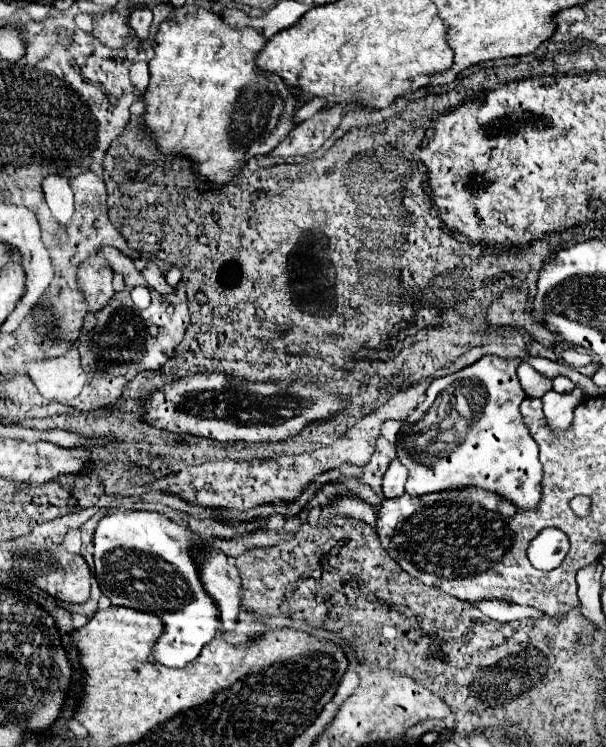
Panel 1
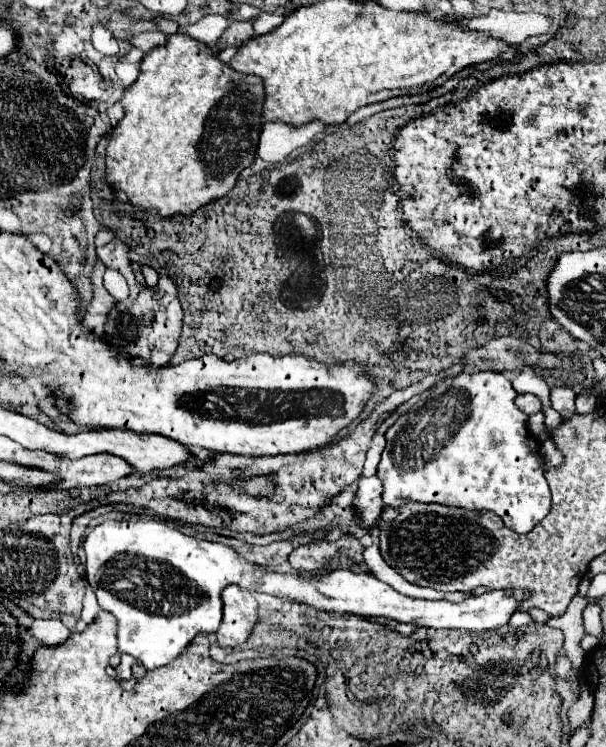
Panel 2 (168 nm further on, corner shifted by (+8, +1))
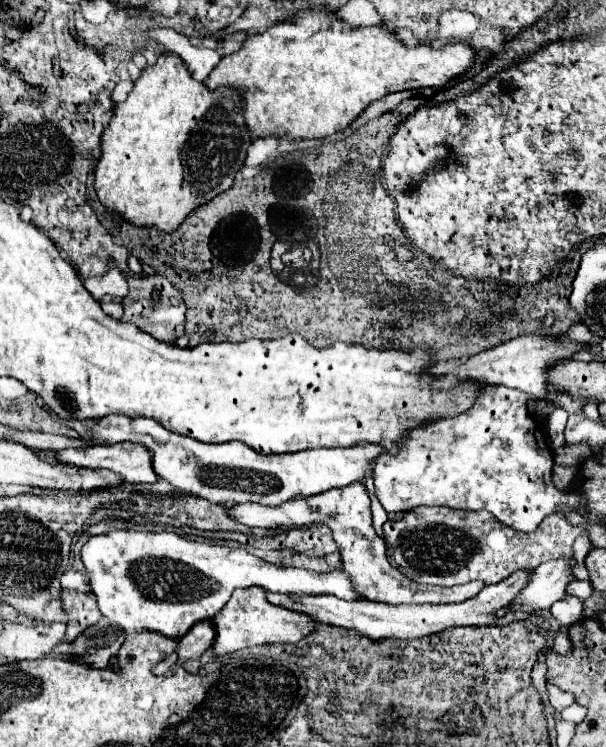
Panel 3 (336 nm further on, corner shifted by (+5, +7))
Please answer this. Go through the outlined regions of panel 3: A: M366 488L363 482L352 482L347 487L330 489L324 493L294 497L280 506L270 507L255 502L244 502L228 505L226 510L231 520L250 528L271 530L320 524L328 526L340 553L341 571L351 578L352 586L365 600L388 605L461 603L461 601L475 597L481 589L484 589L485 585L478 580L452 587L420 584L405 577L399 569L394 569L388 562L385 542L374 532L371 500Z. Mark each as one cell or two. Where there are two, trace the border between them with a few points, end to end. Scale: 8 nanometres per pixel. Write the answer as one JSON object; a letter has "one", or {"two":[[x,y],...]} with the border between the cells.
{"A":"one"}

